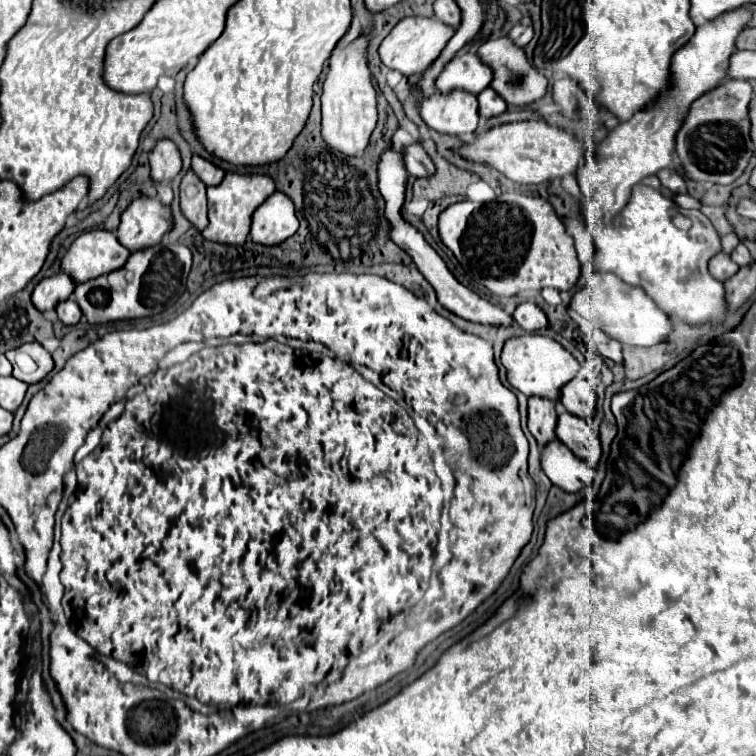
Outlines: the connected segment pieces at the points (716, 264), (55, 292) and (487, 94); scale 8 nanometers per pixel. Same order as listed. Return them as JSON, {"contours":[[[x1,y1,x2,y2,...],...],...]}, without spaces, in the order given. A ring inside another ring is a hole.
{"contours":[[[718,252,714,258,710,258,708,268,712,270,712,276,714,276,714,278,720,278,720,280,724,282,724,280,728,280,740,266,738,266,728,254]],[[58,272,50,278,40,280,40,284,32,292,32,302,42,312,54,310,58,302,70,298,74,288,76,288,76,282,66,272]],[[492,88,482,90,482,92,478,94,478,102,480,102,480,118,482,118,482,120,500,116,500,114,506,112,506,102,504,102]]]}

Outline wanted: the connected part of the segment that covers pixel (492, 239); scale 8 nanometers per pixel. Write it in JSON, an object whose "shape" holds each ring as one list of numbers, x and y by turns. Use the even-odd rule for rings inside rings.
{"shape":[[504,192,496,200,488,204,464,200,450,204,438,222,440,240,454,252,464,272,478,284,486,286,490,292,498,296,514,296,514,294,528,294,540,288,556,288,556,290,570,290,574,288,580,276,580,260,574,248,572,236,566,232,564,224,556,216,554,208,548,200,526,196,518,192]]}

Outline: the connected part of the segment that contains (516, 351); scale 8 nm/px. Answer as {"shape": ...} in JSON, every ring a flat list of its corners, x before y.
{"shape":[[538,332,508,338,502,348,502,364,508,370,508,382,514,388,526,396,546,396,552,400,558,400,560,388,580,370,578,360,568,350,564,350,554,338]]}

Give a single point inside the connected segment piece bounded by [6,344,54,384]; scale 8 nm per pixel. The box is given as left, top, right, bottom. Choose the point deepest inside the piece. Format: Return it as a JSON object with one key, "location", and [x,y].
{"location":[41,356]}

